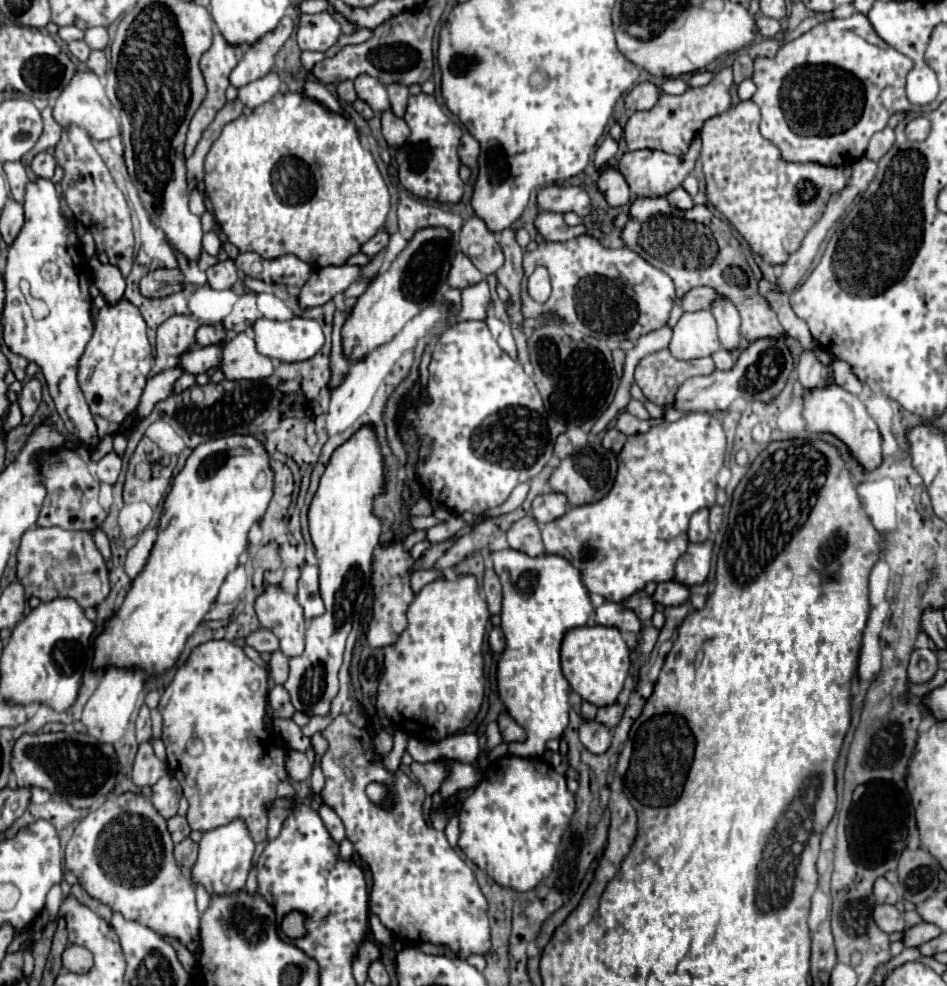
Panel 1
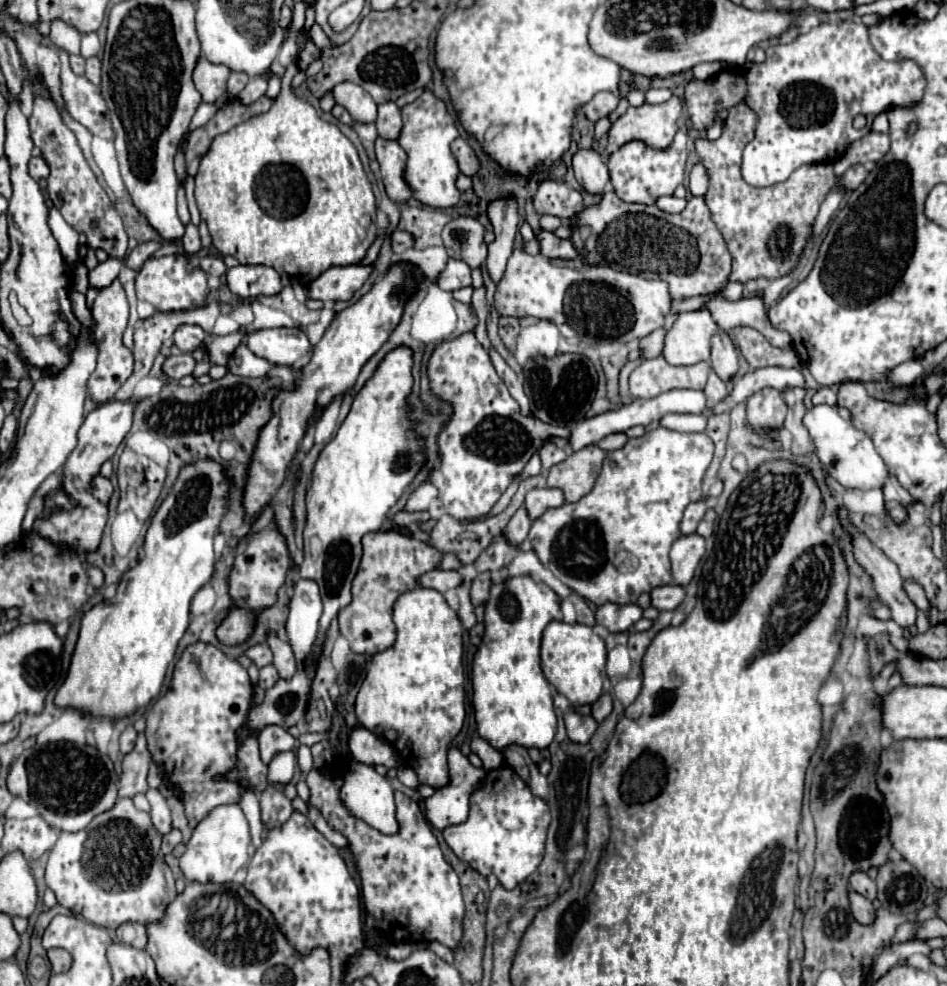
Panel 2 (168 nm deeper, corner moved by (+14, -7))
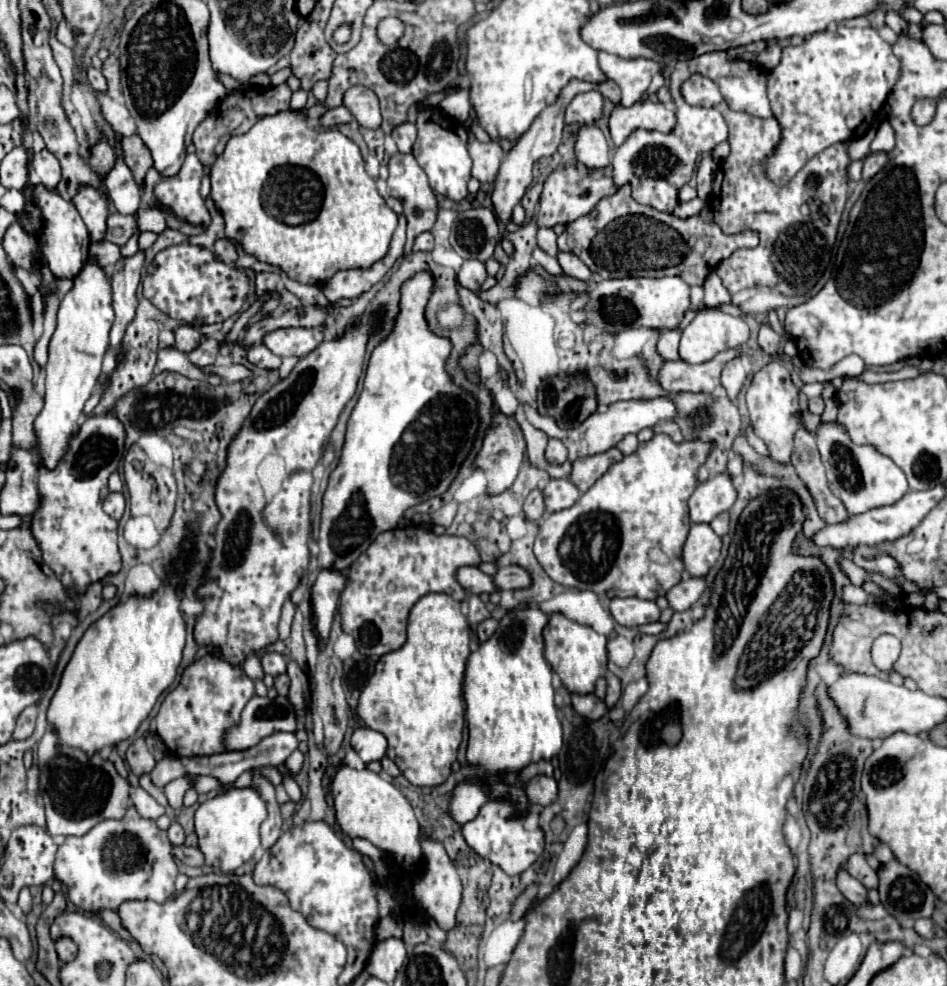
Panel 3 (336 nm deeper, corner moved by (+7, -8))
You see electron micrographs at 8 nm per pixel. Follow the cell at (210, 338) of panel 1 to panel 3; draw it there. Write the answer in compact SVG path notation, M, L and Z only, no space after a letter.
M188 324L178 326L174 330L174 336L176 336L176 344L174 346L178 350L182 350L182 352L192 352L200 344L200 340L202 340L202 334L198 332L198 328L188 326Z

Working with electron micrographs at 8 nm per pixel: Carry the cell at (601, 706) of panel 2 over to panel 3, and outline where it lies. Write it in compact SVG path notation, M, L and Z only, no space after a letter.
M608 674L606 676L606 680L608 680L608 692L606 692L606 706L608 708L612 708L618 700L620 700L620 694L622 694L622 684L620 684L620 678L618 676L614 676L614 674Z

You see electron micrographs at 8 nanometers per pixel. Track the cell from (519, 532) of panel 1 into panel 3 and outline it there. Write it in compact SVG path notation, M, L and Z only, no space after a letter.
M534 488L526 502L524 502L524 512L526 512L526 518L532 520L532 522L538 522L542 518L542 514L546 512L544 508L544 496L542 496L542 490L540 488Z

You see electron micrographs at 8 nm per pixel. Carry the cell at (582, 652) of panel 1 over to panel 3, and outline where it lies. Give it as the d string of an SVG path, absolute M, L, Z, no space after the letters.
M552 614L544 626L544 656L550 662L552 670L560 676L562 684L574 694L594 692L594 684L600 676L606 674L606 642L608 638L598 634L590 626L582 626L564 614Z

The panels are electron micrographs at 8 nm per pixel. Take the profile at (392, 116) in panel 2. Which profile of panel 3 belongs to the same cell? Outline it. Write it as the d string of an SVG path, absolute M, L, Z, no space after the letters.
M406 122L402 126L396 126L394 132L392 132L392 138L396 140L396 146L402 154L408 154L412 152L412 144L416 142L416 126Z

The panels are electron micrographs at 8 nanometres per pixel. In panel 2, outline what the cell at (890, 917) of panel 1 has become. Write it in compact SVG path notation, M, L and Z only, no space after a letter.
M851 891L849 893L849 901L851 901L851 913L853 913L853 917L861 925L873 923L873 919L875 919L875 907L873 907L873 903L869 899L865 899L863 895Z

